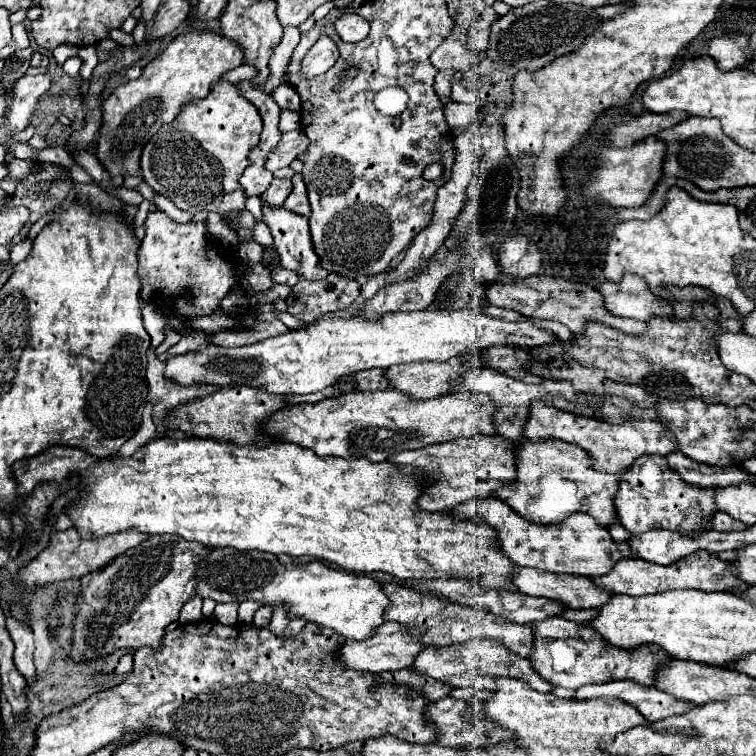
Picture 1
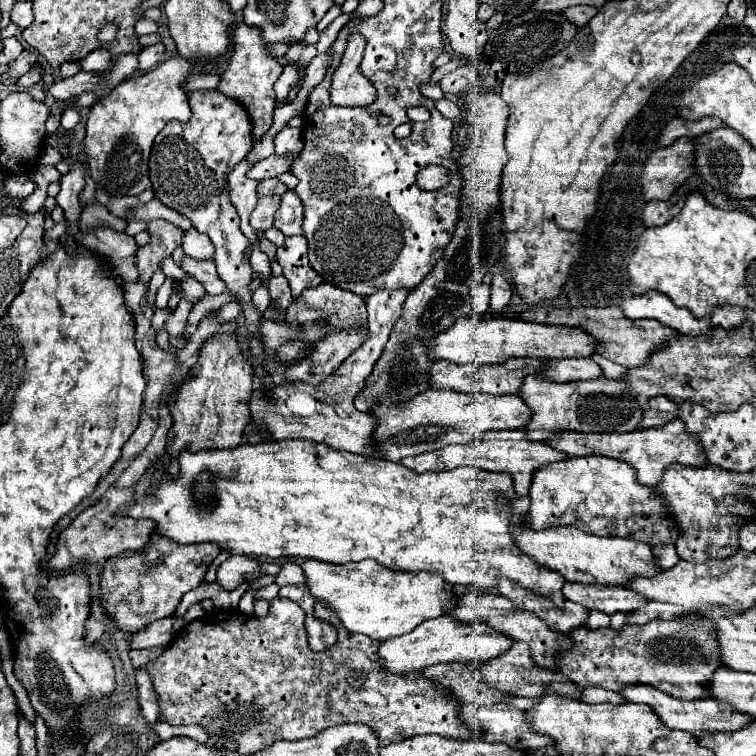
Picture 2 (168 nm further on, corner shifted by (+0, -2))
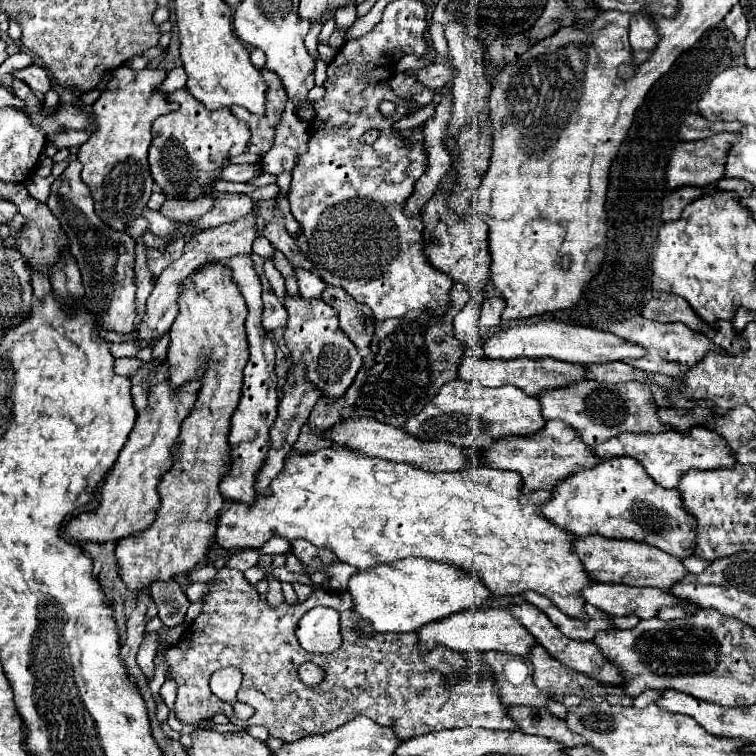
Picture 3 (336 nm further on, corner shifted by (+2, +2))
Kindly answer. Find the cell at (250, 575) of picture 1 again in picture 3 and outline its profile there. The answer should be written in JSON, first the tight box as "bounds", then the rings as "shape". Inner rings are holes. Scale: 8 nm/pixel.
{"bounds":[347,557,491,633],"shape":[[[411,557],[389,565],[379,563],[369,569],[359,569],[351,575],[347,591],[353,597],[355,615],[367,619],[377,633],[409,633],[427,621],[437,621],[437,617],[447,617],[463,609],[475,609],[491,597],[489,589],[477,575],[429,559]]]}

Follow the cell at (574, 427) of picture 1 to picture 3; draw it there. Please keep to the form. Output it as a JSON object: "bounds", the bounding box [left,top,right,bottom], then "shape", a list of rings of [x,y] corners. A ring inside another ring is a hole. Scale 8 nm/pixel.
{"bounds":[595,427,735,489],"shape":[[[691,427],[685,433],[679,431],[663,431],[663,433],[621,433],[621,437],[611,437],[605,443],[597,443],[595,455],[601,459],[609,457],[633,457],[637,459],[649,477],[653,477],[655,483],[667,489],[675,489],[679,483],[679,477],[689,469],[721,469],[721,467],[733,467],[735,457],[725,445],[725,441],[711,429],[705,427]]]}

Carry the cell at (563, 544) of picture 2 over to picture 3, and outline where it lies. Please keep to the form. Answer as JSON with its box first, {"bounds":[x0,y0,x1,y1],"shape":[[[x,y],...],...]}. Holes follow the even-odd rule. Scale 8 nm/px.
{"bounds":[573,535,687,589],"shape":[[[587,535],[587,537],[577,537],[573,541],[573,551],[579,555],[589,579],[595,583],[625,583],[637,587],[667,589],[687,575],[685,567],[681,565],[681,559],[667,555],[651,545],[643,545],[639,541]]]}

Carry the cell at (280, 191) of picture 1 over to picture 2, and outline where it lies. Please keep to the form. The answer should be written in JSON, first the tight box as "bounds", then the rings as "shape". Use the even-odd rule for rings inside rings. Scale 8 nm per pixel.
{"bounds":[251,195,279,231],"shape":[[[271,195],[271,197],[261,197],[257,207],[253,209],[251,213],[251,227],[255,231],[267,231],[271,225],[273,225],[273,217],[275,217],[275,211],[279,209],[279,197],[277,195]]]}

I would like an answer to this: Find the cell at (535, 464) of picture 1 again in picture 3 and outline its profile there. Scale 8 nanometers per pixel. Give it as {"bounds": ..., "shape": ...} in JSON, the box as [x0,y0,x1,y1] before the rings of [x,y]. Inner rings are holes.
{"bounds":[541,457,695,557],"shape":[[[633,457],[603,459],[591,469],[579,469],[557,481],[555,489],[551,489],[549,503],[541,505],[541,513],[547,521],[577,537],[603,535],[611,539],[633,539],[675,557],[689,557],[695,547],[695,521],[687,517],[679,491],[655,485],[643,465]]]}

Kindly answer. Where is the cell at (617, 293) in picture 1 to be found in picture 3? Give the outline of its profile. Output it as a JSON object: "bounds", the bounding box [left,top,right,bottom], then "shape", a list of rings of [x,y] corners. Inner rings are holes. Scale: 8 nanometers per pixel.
{"bounds":[641,293,709,331],"shape":[[[661,293],[659,297],[653,297],[651,301],[647,301],[641,309],[641,315],[645,319],[653,319],[653,321],[661,321],[661,323],[675,323],[681,321],[687,327],[695,329],[695,331],[703,331],[709,325],[705,323],[697,313],[687,305],[687,301],[679,295],[673,295],[673,299],[669,299],[671,293]]]}

